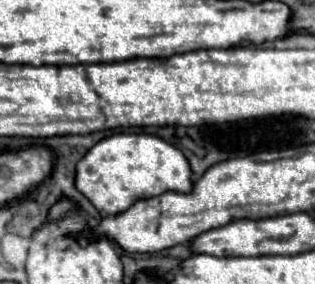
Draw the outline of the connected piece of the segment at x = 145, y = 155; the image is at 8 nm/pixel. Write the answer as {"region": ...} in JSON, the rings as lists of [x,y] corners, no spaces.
{"region":[[[119,133],[99,141],[77,163],[77,189],[105,215],[123,213],[141,197],[157,197],[167,191],[189,193],[193,189],[191,167],[185,155],[155,135]]]}

